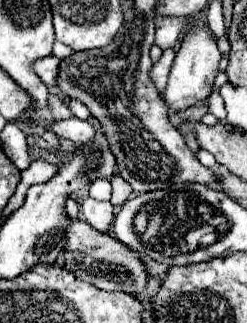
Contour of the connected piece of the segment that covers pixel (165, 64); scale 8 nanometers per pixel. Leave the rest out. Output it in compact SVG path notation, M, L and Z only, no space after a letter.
M167 49L167 51L163 51L159 63L155 63L153 69L151 69L151 79L155 81L155 85L157 85L159 91L165 89L167 72L170 71L171 65L173 65L173 59L175 59L175 51L173 51L173 49Z

